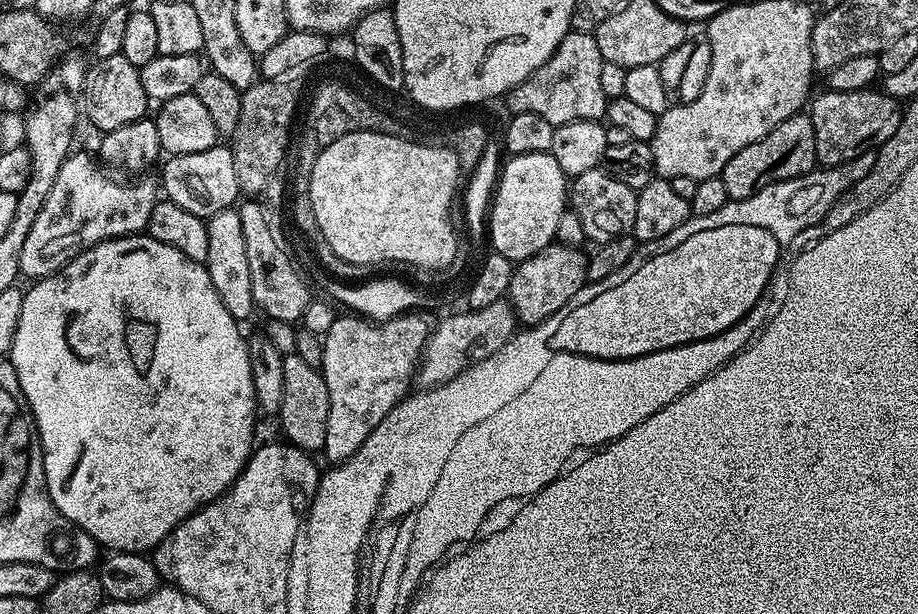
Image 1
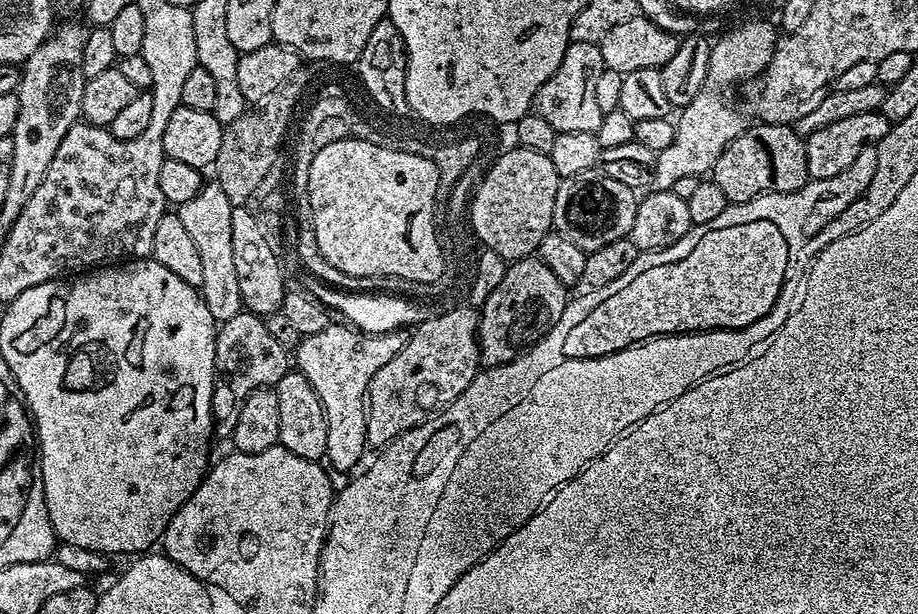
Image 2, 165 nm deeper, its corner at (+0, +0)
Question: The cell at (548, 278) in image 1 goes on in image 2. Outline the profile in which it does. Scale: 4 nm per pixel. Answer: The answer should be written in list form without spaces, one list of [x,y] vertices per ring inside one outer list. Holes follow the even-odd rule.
[[[539,258],[511,261],[504,269],[502,282],[494,286],[494,290],[488,295],[478,312],[481,365],[484,368],[493,368],[513,360],[515,356],[531,348],[556,325],[558,318],[562,318],[562,310],[567,306],[569,299],[569,289]]]

